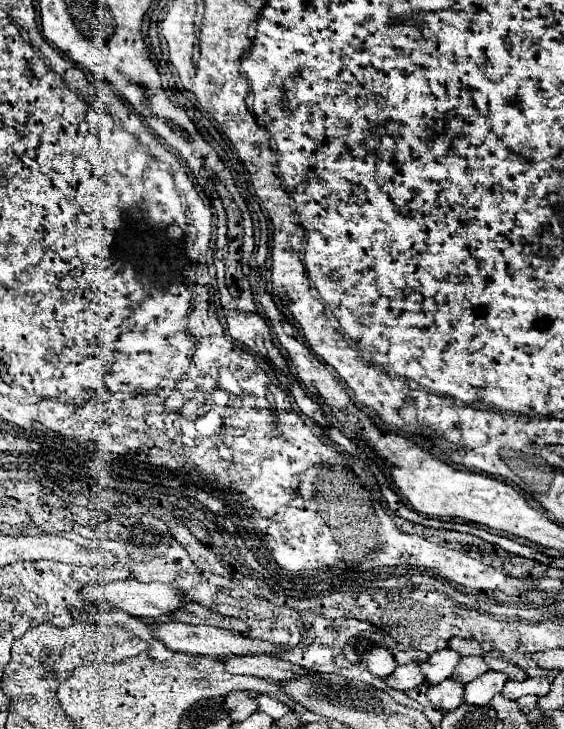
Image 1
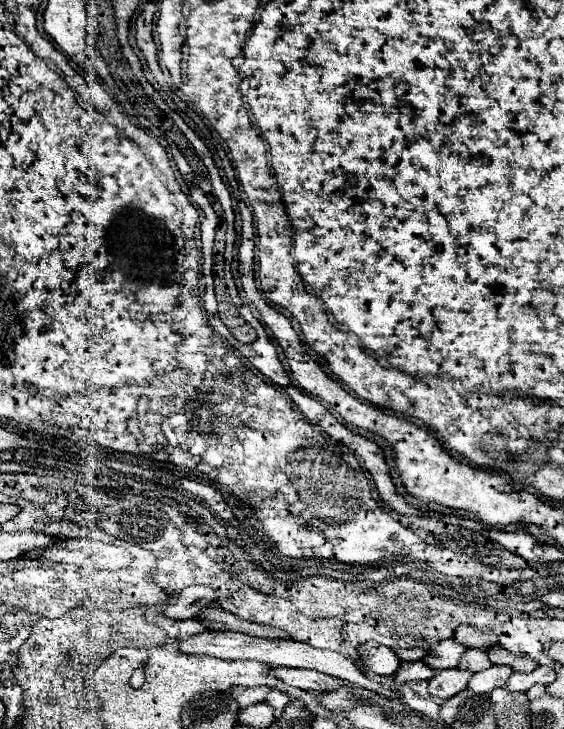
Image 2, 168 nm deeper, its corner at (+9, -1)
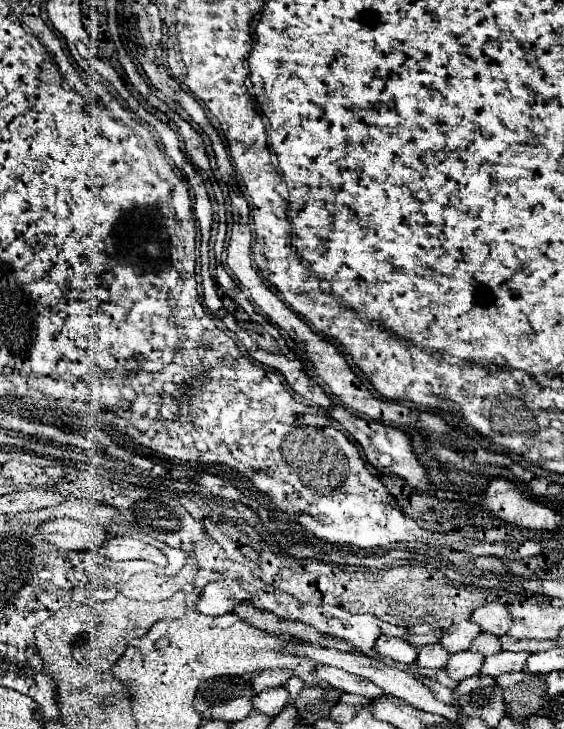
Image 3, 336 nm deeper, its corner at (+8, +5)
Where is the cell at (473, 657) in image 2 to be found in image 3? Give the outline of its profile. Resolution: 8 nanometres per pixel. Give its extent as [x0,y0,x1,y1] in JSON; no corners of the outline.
[470,632,502,656]

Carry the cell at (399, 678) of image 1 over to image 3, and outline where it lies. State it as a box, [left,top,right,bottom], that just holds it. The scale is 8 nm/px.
[416,644,450,668]

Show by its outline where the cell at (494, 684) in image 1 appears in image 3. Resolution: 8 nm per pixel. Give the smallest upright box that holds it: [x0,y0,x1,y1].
[480,652,530,676]

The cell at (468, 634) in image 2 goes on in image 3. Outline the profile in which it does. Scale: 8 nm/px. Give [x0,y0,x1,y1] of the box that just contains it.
[472,602,510,636]

